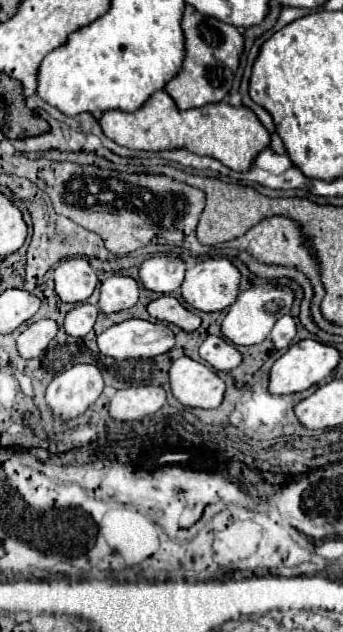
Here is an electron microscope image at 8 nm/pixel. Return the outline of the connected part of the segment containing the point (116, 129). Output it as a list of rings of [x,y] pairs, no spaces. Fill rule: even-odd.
[[[155,92],[137,112],[105,112],[99,120],[103,134],[119,146],[145,152],[185,148],[199,156],[211,156],[235,172],[247,172],[255,156],[271,142],[269,132],[257,120],[257,114],[245,106],[235,108],[227,102],[207,104],[203,108],[179,110],[167,92]]]

